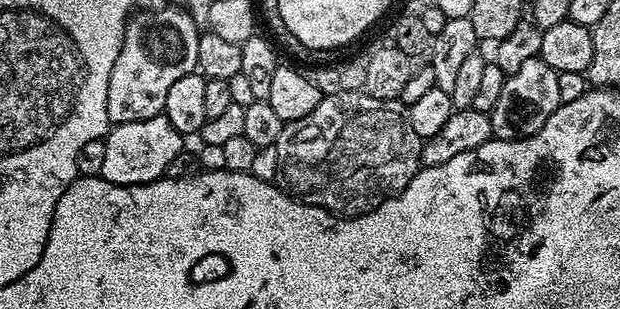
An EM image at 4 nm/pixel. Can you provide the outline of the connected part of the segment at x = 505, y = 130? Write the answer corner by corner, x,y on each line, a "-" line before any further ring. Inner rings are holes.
539,58
524,62
524,66
520,66
520,70
507,75
504,90
500,94
496,106
488,114
494,136
499,140
528,138
532,134
536,134
536,130
540,130
540,126
544,126
544,122
548,122
548,118
552,118
552,114
561,103
558,73
552,66
546,65

